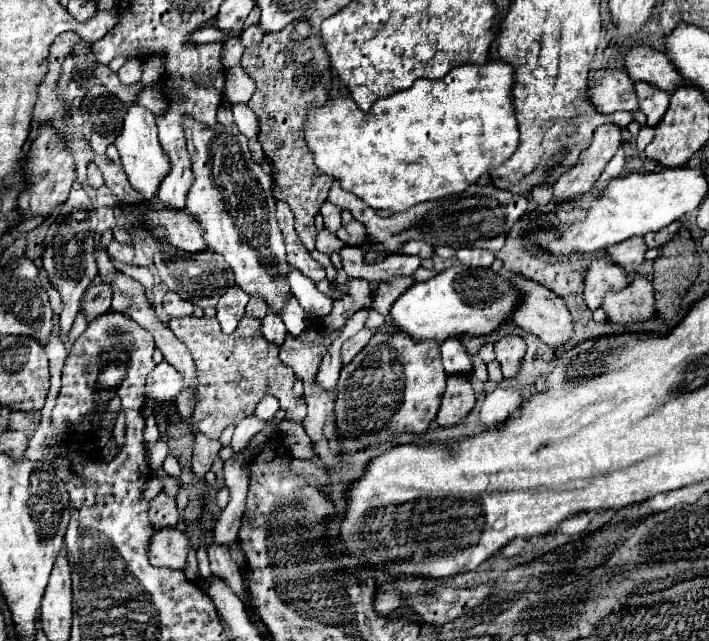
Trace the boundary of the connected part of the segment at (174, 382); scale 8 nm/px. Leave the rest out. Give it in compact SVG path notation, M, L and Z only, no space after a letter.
M163 360L147 376L145 396L155 398L157 402L167 400L167 398L175 398L179 394L179 390L181 390L181 384L183 384L183 380L181 380L179 372L169 362Z

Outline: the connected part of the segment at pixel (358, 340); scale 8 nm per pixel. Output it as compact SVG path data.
M363 328L359 334L355 334L353 338L349 338L343 344L343 354L341 354L343 356L343 364L349 364L349 360L353 360L353 356L365 348L365 344L371 340L371 336L373 336L373 330Z

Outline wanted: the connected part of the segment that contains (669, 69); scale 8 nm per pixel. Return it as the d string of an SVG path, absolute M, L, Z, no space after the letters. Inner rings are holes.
M649 46L629 48L625 58L625 70L635 82L647 82L659 90L675 92L679 86L693 86L691 80L685 80L675 64L659 50Z

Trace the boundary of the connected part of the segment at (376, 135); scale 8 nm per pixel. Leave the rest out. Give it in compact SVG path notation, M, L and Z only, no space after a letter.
M491 60L491 62L485 62L485 64L463 64L463 66L455 66L441 80L425 80L425 78L419 78L419 80L415 80L415 84L409 90L403 90L403 92L397 92L397 94L393 94L389 98L377 100L369 112L359 110L357 104L353 102L353 98L349 98L349 96L345 96L345 98L343 96L329 98L323 106L317 106L317 104L311 104L309 106L309 112L305 114L305 126L303 126L305 142L307 142L309 150L313 152L313 158L315 158L317 168L321 172L325 172L327 176L339 180L341 188L345 192L355 194L357 198L361 198L373 210L403 212L403 210L407 210L407 208L411 208L411 206L415 206L419 202L427 202L427 200L435 200L435 198L441 198L441 196L449 196L449 194L463 192L467 186L475 184L475 180L481 174L489 172L491 166L503 164L515 152L515 148L519 144L519 132L517 132L517 120L515 120L515 110L513 110L511 86L513 86L513 66L507 64L507 62L501 62L501 60L497 60L497 62Z

